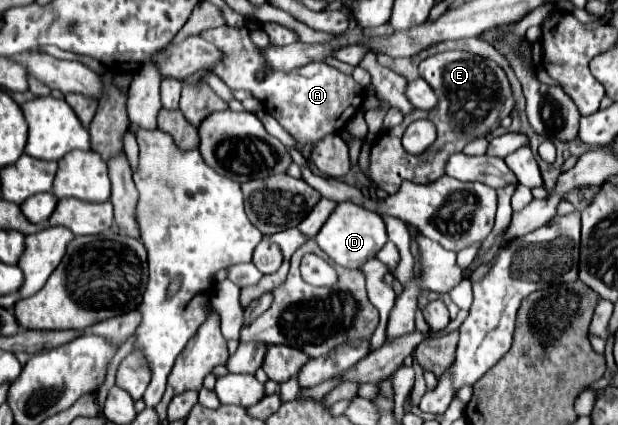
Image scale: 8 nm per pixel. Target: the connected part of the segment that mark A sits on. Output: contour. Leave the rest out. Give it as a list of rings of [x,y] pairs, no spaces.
[[[209,28],[203,30],[201,36],[211,44],[219,46],[229,58],[219,62],[213,72],[231,88],[231,90],[247,90],[257,100],[269,108],[269,114],[295,138],[297,150],[303,154],[305,160],[311,160],[311,152],[315,144],[329,136],[341,132],[351,116],[363,106],[363,88],[353,80],[353,76],[339,72],[333,66],[323,62],[311,62],[303,68],[293,70],[291,74],[273,72],[265,66],[263,56],[257,52],[255,44],[249,38],[247,28]]]

